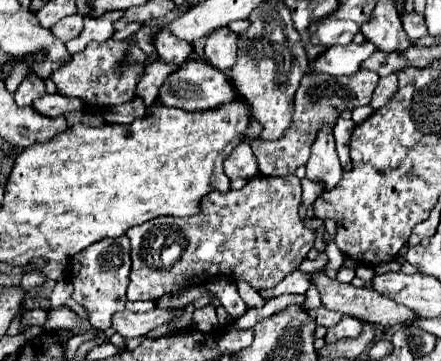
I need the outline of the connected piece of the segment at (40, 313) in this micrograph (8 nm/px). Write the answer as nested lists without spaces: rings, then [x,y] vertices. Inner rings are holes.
[[[27,310],[21,314],[21,332],[25,332],[31,326],[43,326],[47,318],[45,310]]]

